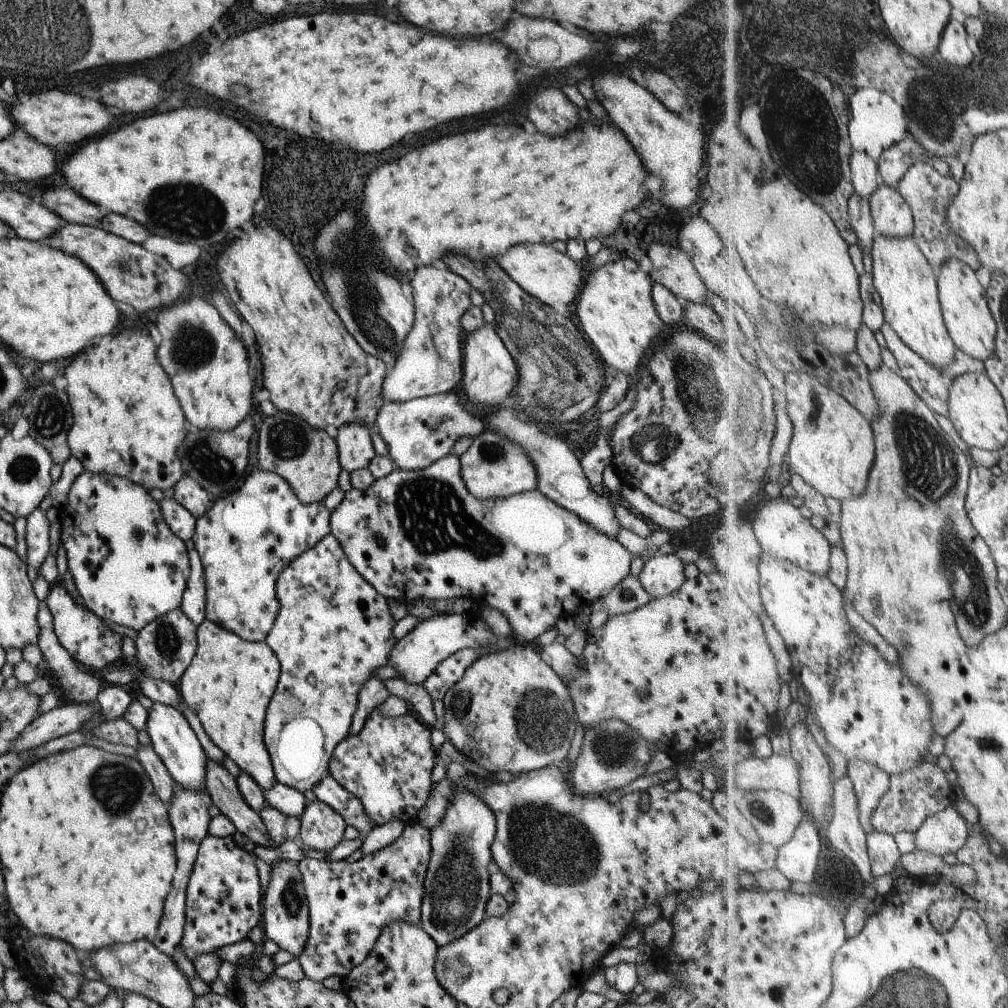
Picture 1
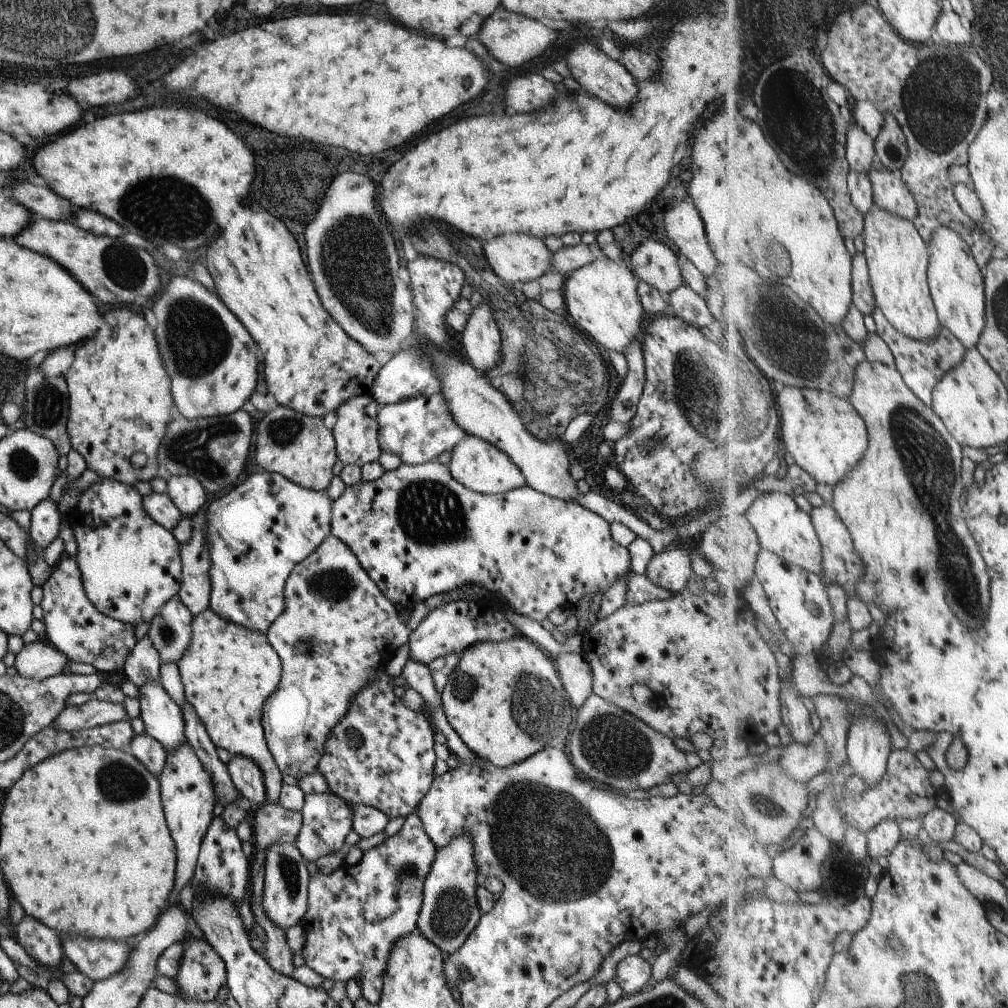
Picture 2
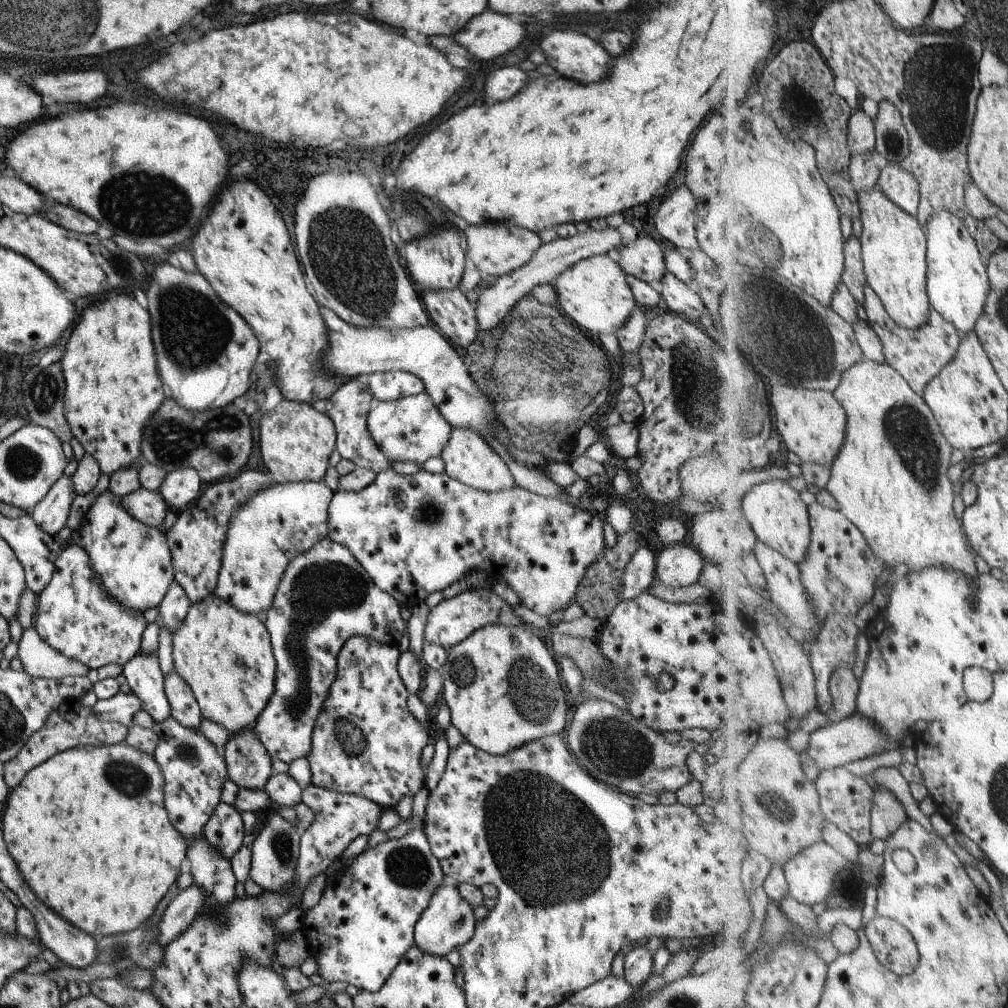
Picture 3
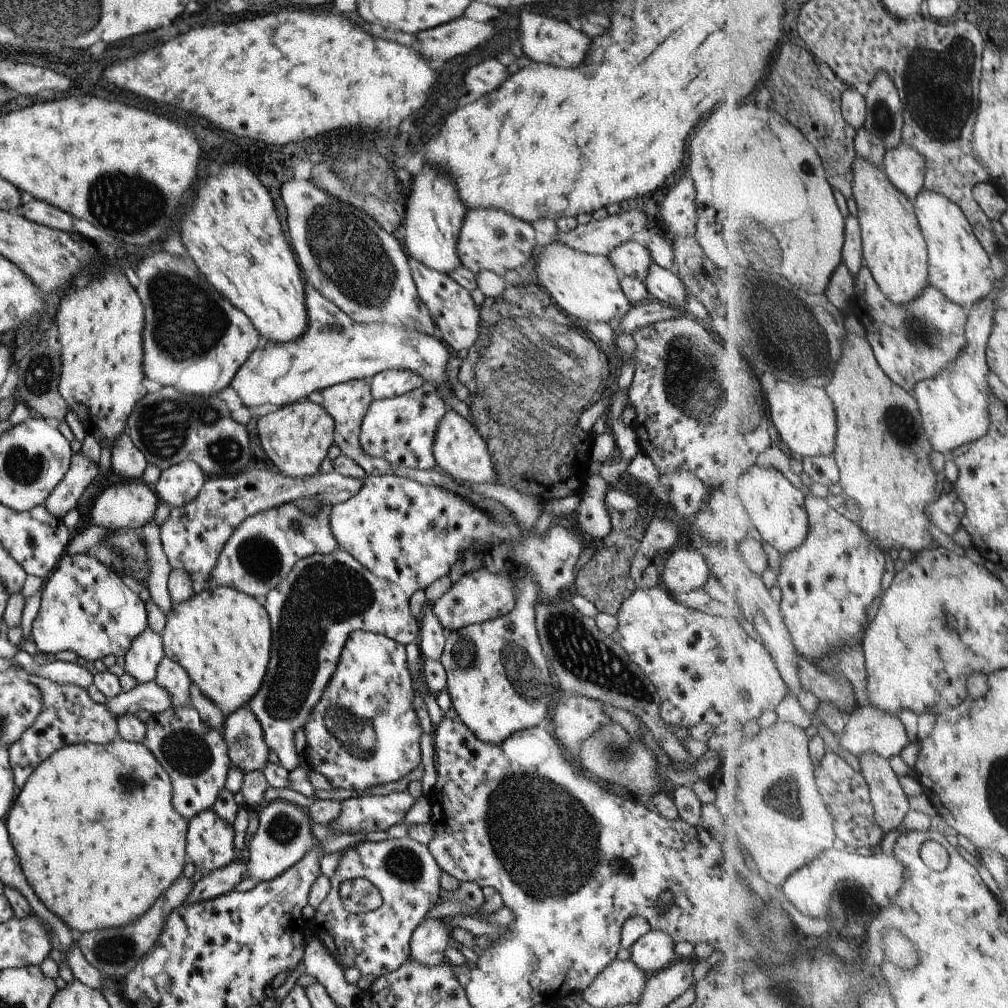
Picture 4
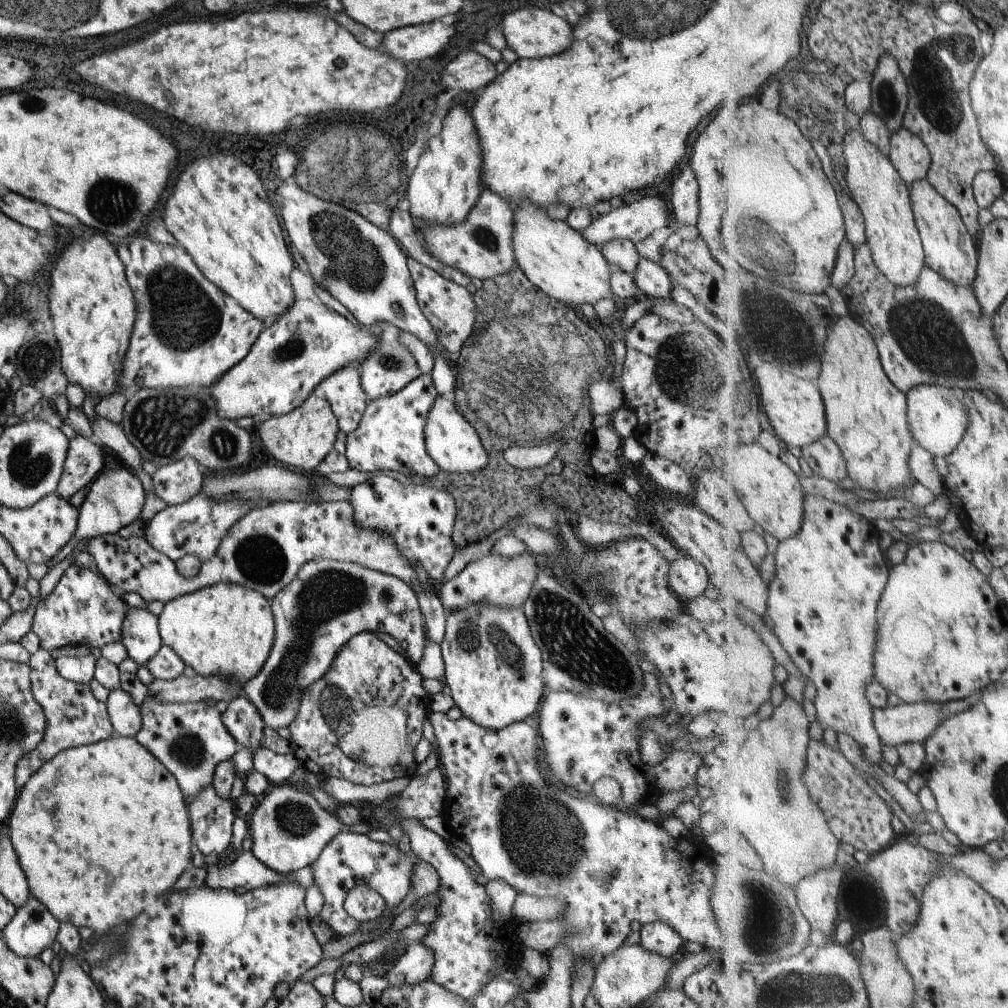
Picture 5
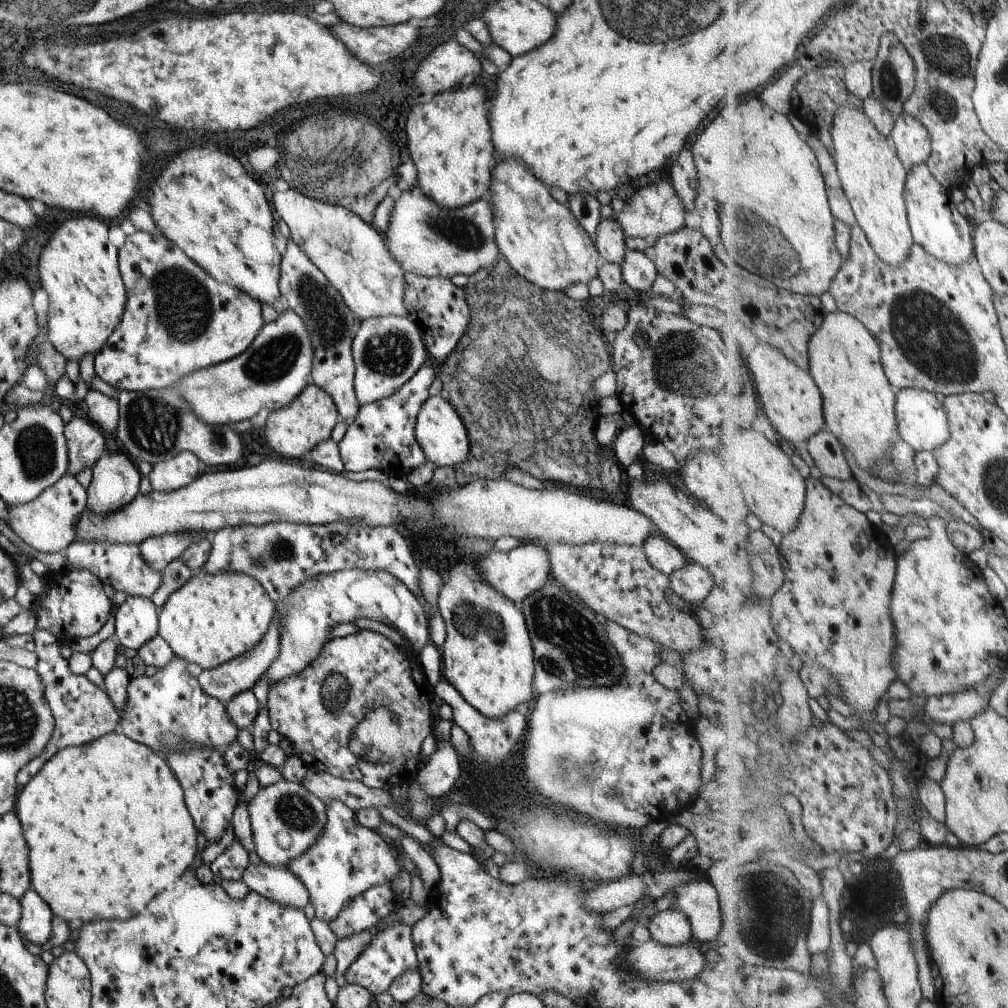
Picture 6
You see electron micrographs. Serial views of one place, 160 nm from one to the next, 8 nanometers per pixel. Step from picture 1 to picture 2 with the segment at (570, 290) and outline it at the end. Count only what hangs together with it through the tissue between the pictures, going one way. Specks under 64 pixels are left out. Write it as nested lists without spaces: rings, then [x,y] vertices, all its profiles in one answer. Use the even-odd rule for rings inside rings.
[[[501,234],[501,236],[495,236],[493,240],[483,244],[482,253],[495,276],[516,287],[528,280],[536,279],[547,271],[551,271],[551,252],[543,245],[541,239],[527,236],[527,234]]]

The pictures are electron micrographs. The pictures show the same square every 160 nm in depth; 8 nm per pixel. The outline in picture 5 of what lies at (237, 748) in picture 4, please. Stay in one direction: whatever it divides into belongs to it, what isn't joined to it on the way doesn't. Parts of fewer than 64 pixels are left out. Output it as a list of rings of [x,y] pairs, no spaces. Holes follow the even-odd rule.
[[[243,694],[230,699],[220,717],[223,726],[235,739],[235,742],[238,742],[239,746],[253,751],[263,744],[262,730],[264,724],[258,710]]]

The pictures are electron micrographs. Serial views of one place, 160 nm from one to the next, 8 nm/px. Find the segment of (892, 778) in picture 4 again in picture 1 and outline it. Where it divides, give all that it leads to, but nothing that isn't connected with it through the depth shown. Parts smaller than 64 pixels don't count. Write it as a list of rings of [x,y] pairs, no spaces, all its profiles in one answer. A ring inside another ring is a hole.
[[[877,830],[868,834],[868,851],[875,877],[891,874],[902,855],[894,835]]]

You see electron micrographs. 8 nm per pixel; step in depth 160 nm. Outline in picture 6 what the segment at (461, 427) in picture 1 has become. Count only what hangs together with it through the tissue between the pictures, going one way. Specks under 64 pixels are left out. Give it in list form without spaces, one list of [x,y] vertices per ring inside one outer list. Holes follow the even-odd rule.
[[[421,366],[403,386],[395,390],[393,394],[386,398],[381,398],[367,405],[361,405],[357,416],[351,424],[347,426],[345,434],[341,441],[337,443],[339,457],[343,464],[343,469],[347,472],[361,472],[369,469],[384,471],[387,475],[407,477],[411,470],[417,469],[423,462],[426,462],[425,456],[415,441],[415,418],[421,410],[421,404],[429,398],[429,386],[435,380],[435,374],[432,368]]]

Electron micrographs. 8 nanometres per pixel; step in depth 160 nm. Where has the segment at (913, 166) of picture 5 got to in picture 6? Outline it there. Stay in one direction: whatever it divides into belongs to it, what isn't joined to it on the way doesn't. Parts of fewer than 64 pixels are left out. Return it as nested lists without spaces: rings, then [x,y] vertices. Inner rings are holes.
[[[903,112],[895,118],[891,143],[908,171],[913,166],[928,164],[932,157],[932,134],[923,122],[911,114]]]

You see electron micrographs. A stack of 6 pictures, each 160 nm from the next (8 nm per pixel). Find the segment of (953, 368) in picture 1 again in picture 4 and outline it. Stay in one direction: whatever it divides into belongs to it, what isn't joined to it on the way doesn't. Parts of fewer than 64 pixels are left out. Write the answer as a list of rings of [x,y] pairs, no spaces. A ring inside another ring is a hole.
[[[865,264],[858,272],[854,287],[852,312],[864,324],[866,337],[875,350],[881,368],[889,375],[889,378],[893,379],[893,382],[901,385],[910,393],[913,394],[915,385],[919,381],[935,378],[953,363],[956,363],[968,346],[966,327],[970,316],[969,310],[950,299],[935,285],[930,284],[918,299],[898,305],[881,290],[872,270]]]

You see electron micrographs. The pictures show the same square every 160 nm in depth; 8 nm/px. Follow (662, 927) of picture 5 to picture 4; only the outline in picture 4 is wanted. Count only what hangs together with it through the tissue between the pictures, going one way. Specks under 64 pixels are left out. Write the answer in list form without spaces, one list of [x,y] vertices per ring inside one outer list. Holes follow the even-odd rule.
[[[650,928],[631,944],[630,959],[650,976],[677,959],[674,945],[666,932]]]

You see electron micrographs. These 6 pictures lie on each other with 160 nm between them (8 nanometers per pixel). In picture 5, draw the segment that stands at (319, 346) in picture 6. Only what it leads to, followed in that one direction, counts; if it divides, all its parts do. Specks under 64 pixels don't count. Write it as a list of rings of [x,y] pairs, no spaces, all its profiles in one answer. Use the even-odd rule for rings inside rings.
[[[347,363],[322,378],[318,386],[336,418],[338,430],[345,434],[353,432],[368,403],[360,385],[357,366]]]

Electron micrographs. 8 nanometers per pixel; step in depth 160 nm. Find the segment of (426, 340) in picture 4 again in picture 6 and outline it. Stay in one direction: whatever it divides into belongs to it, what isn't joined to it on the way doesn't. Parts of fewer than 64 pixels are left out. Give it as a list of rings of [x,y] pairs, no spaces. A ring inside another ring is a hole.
[[[287,309],[273,322],[267,322],[249,347],[239,356],[215,366],[183,376],[171,388],[193,408],[193,414],[206,424],[228,426],[250,419],[262,408],[269,412],[289,406],[307,385],[313,364],[313,344],[301,318]]]

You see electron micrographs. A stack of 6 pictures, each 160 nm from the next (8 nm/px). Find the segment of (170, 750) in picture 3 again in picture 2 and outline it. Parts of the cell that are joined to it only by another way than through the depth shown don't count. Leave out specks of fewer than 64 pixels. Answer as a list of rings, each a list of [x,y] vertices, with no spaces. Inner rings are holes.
[[[185,741],[172,751],[166,752],[163,768],[158,774],[158,783],[164,819],[176,850],[174,885],[168,900],[171,905],[179,904],[176,898],[178,892],[194,876],[198,850],[203,835],[213,818],[212,810],[216,794],[213,790],[212,776],[199,762],[194,748]]]

